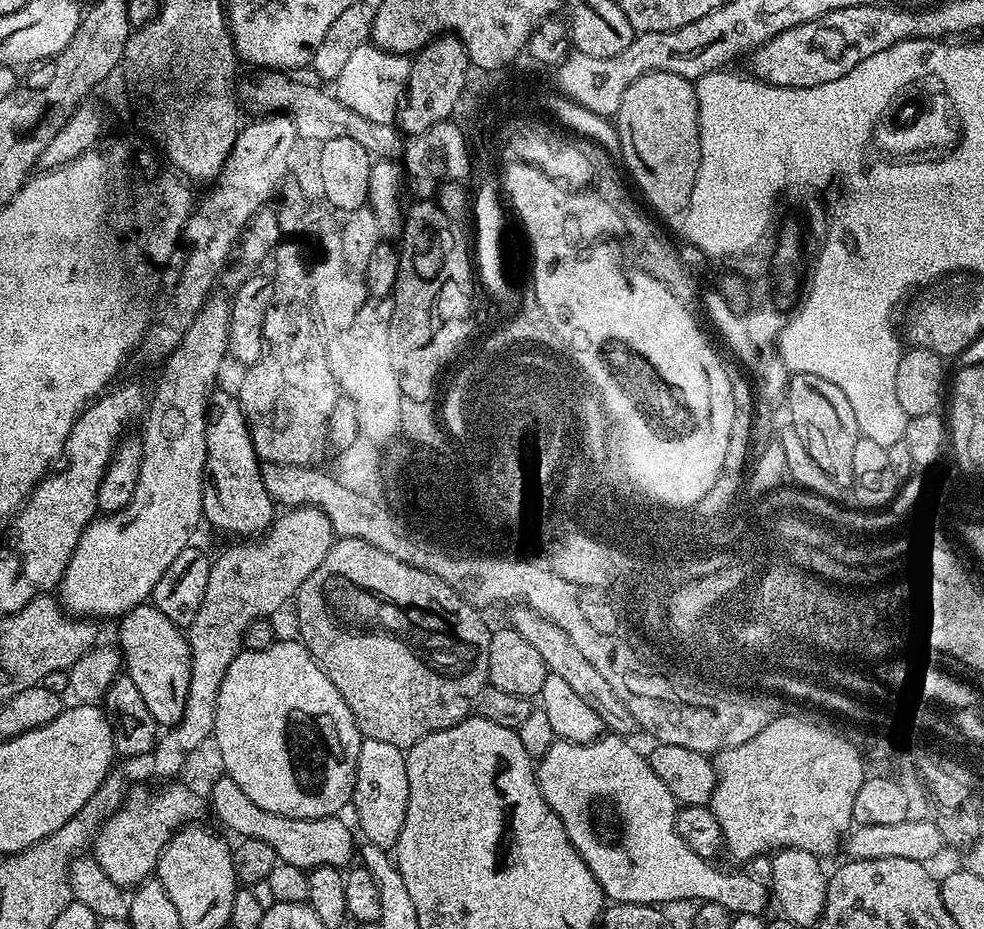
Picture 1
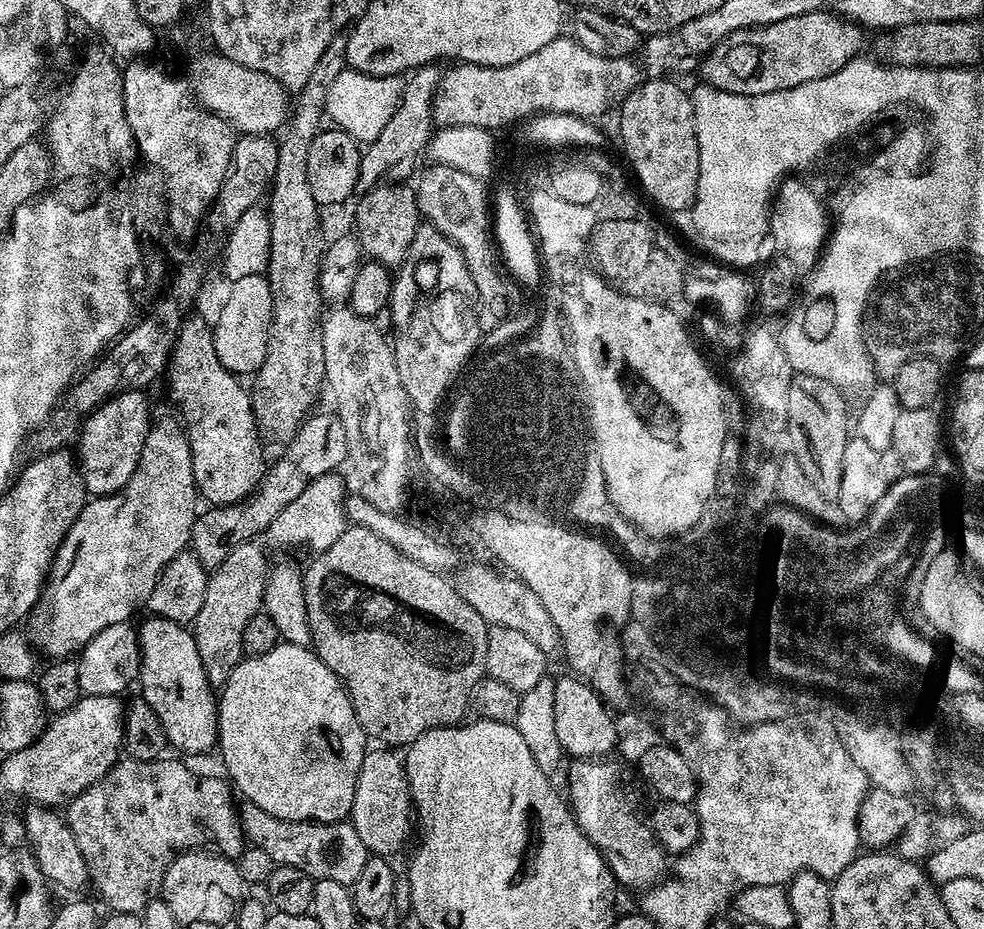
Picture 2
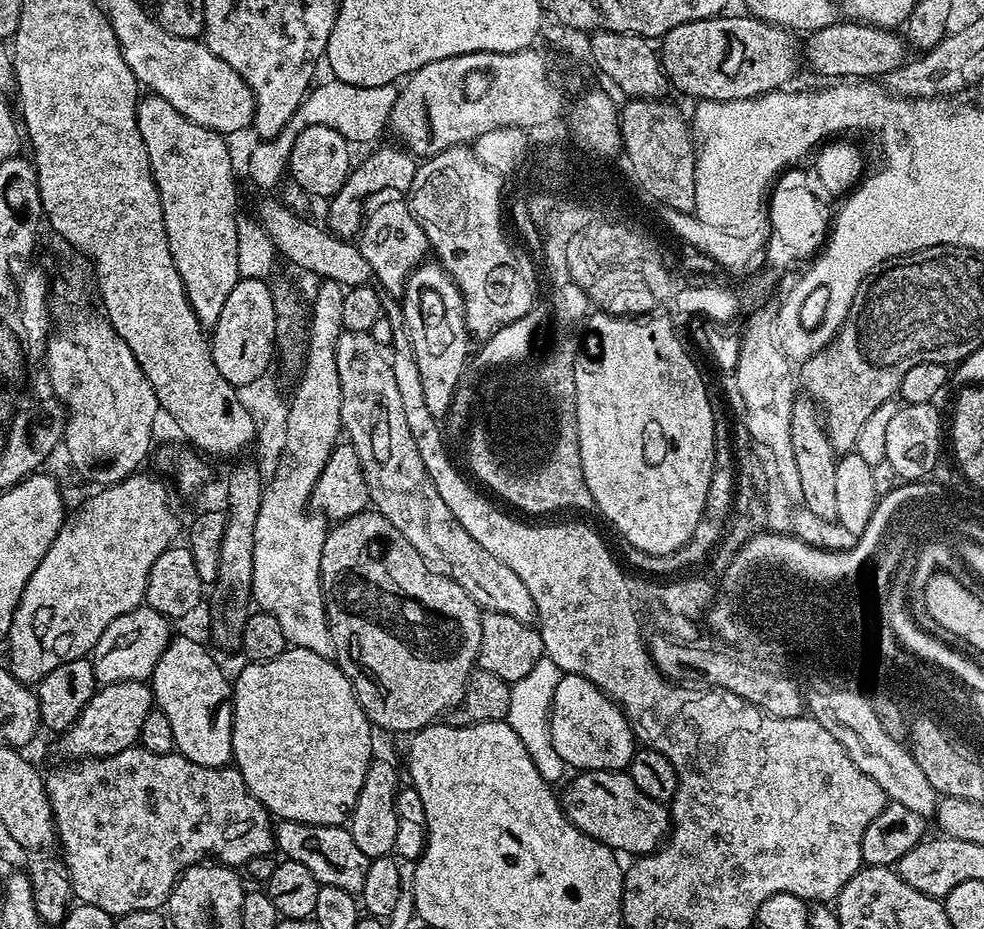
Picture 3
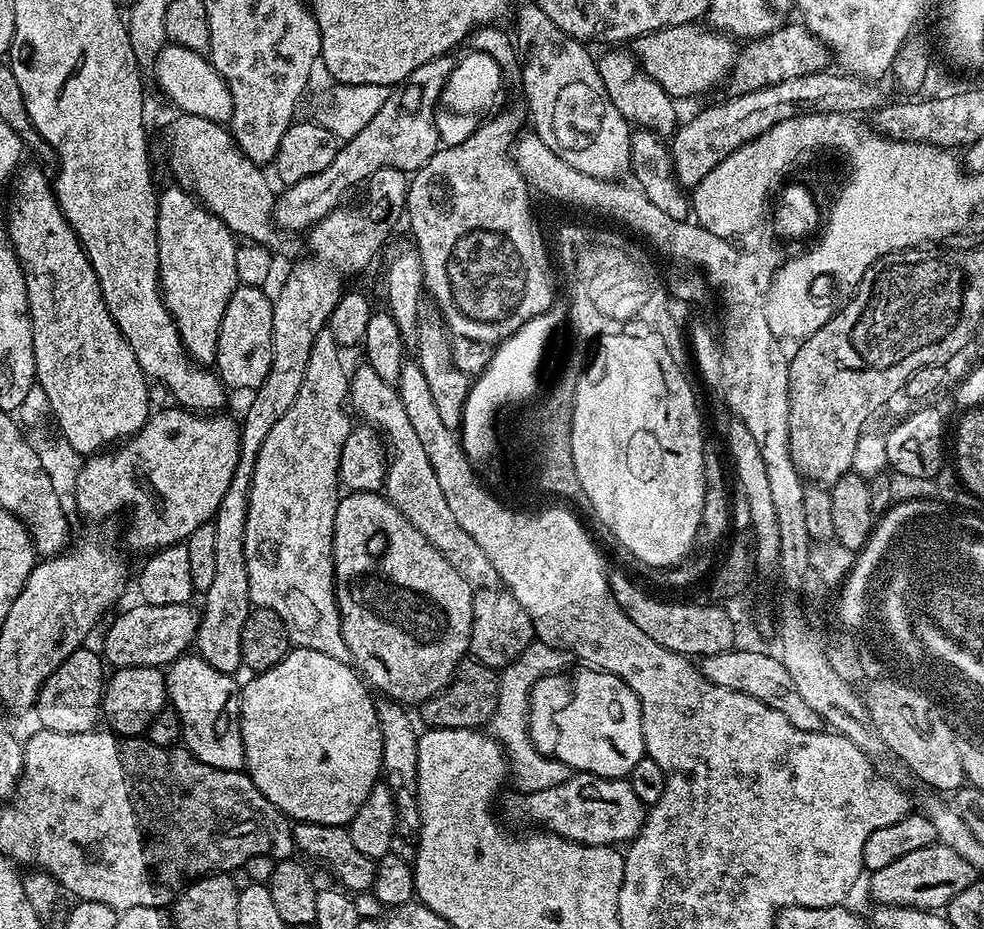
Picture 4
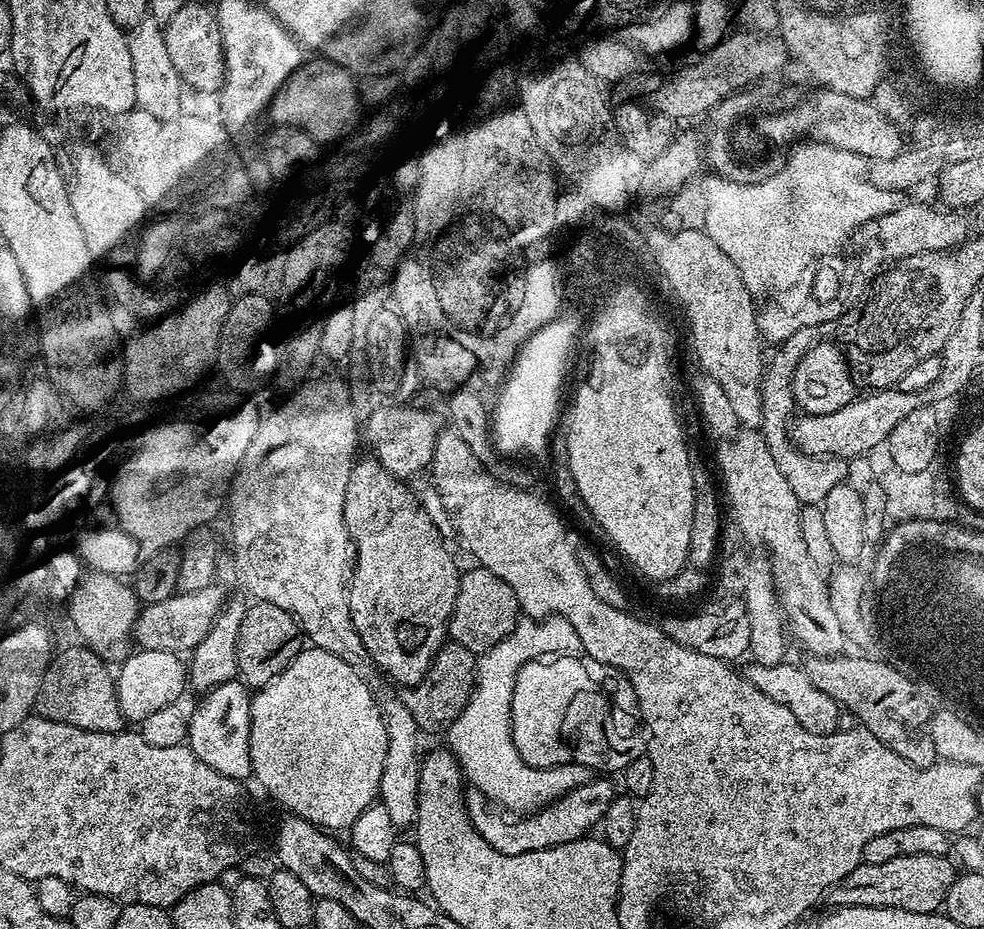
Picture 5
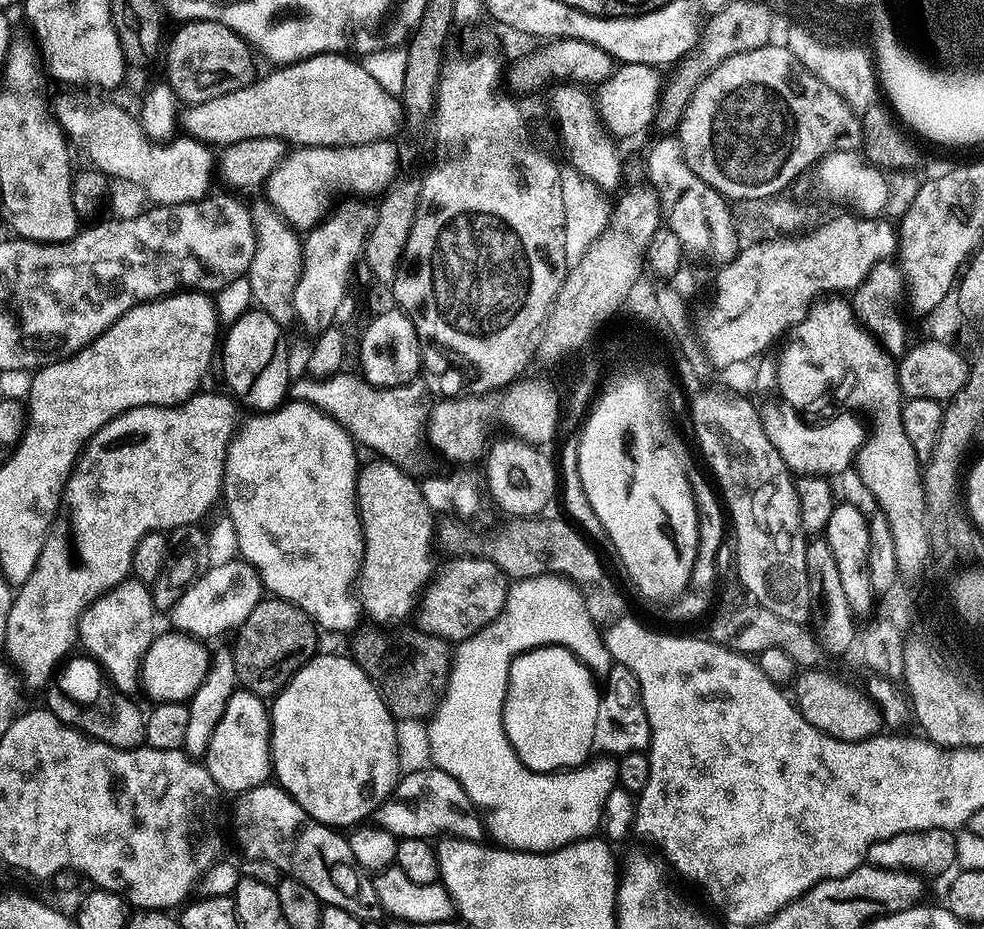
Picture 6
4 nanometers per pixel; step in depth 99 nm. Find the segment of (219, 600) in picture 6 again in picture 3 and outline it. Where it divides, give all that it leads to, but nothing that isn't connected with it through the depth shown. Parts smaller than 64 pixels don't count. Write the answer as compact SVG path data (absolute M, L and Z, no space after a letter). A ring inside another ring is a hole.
M147 606L130 610L122 614L122 618L114 618L114 622L110 622L106 630L102 630L102 638L98 638L90 653L97 685L127 680L147 681L154 666L158 666L162 650L166 650L168 641L174 635L174 629L168 624L171 624L169 617L158 614L158 610Z

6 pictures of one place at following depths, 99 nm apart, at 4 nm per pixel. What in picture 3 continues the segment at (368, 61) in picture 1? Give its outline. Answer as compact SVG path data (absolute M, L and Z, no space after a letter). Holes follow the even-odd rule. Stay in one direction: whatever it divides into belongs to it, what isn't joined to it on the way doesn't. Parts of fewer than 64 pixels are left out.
M328 78L325 84L317 83L304 97L298 106L300 116L296 116L296 124L288 128L288 132L300 132L306 126L330 126L330 130L338 130L342 138L353 145L371 145L380 131L385 131L388 125L390 110L394 110L396 84L386 86L354 86L335 78Z

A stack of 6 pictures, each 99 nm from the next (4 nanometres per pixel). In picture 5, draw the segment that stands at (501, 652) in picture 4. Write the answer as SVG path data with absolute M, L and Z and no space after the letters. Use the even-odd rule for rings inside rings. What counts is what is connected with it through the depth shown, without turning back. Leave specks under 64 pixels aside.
M472 566L469 572L465 571L461 575L454 610L448 619L448 636L455 643L466 646L466 650L483 654L505 640L515 630L516 622L521 616L520 603L514 590L510 590L510 586L506 586L498 574L490 574L490 570Z

